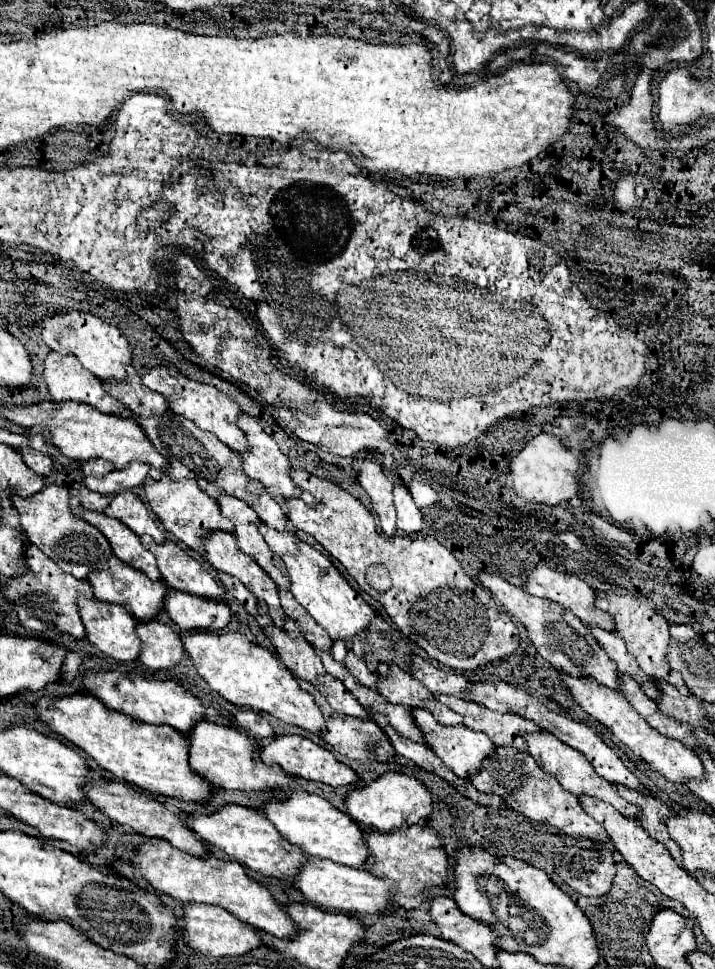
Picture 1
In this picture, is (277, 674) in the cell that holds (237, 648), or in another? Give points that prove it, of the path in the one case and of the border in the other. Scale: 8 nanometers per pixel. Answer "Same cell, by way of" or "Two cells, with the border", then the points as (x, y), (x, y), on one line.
Same cell, by way of (244, 663)

